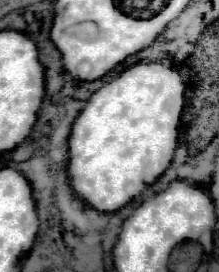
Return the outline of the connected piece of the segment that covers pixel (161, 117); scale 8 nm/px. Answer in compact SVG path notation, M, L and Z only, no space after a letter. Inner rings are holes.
M166 57L162 61L140 61L92 93L90 101L76 117L70 133L68 175L76 195L94 209L112 213L152 185L166 171L174 157L174 149L178 145L178 125L184 107L184 91L186 83L172 65L172 59Z

